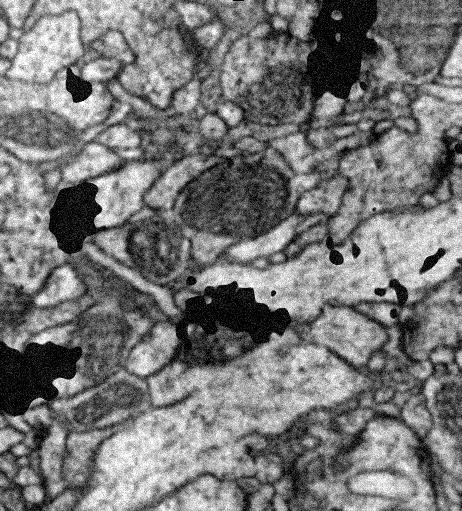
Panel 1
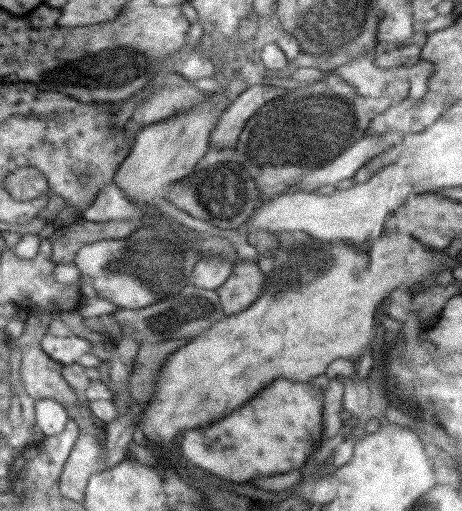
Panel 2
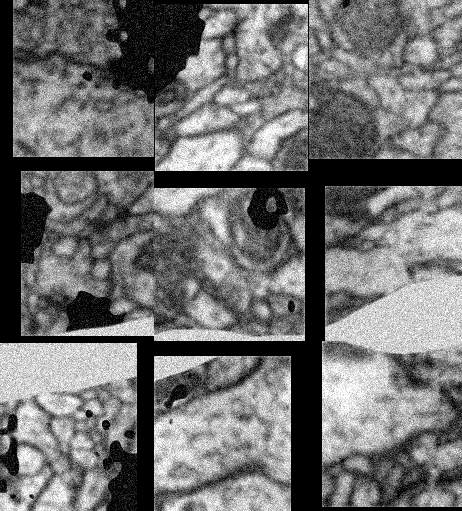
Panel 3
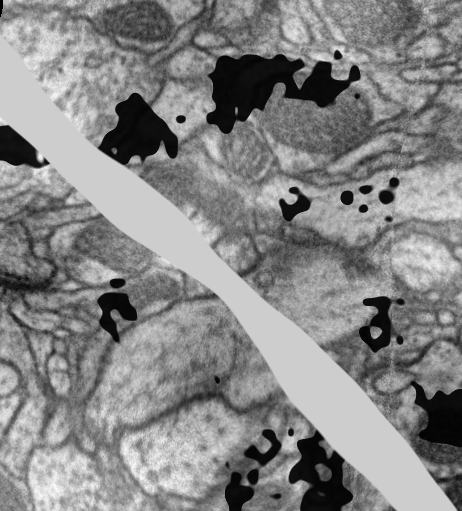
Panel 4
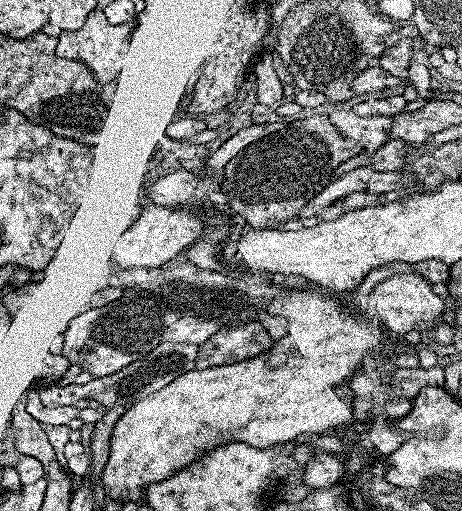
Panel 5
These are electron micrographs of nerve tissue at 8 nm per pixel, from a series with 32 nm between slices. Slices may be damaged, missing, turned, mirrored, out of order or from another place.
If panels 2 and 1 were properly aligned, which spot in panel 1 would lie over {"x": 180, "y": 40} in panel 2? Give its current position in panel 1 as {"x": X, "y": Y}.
{"x": 104, "y": 115}

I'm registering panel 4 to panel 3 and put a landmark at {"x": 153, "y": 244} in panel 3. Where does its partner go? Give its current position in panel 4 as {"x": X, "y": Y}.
{"x": 91, "y": 232}

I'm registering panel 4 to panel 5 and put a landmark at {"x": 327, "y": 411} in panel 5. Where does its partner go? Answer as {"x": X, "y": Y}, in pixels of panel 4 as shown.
{"x": 322, "y": 328}

